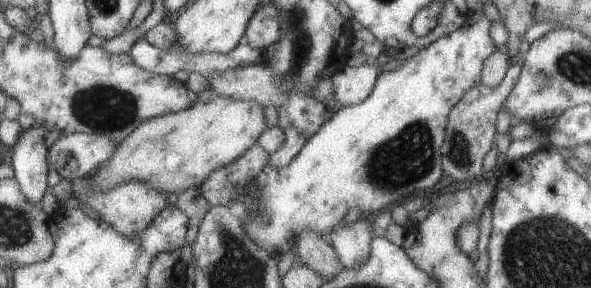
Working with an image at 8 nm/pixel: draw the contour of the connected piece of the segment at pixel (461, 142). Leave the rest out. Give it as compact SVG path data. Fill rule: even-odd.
M518 62L510 65L502 83L494 88L482 84L474 86L464 94L462 100L449 113L444 141L441 147L441 156L443 172L450 175L456 185L467 180L474 180L474 178L484 174L484 157L492 150L492 146L495 145L498 113L506 98L510 95L512 88L516 86L522 68L523 66L518 64Z

